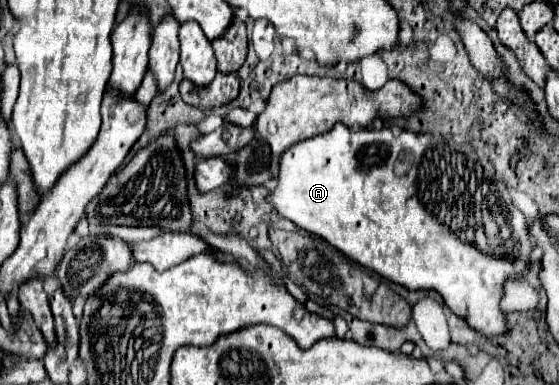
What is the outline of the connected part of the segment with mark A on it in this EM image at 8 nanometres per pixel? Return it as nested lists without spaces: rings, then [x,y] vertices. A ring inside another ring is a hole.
[[[336,124],[330,132],[320,134],[316,138],[310,140],[302,140],[298,144],[294,144],[290,150],[286,150],[286,154],[282,156],[280,162],[280,176],[278,176],[278,188],[270,192],[270,202],[276,206],[276,210],[292,220],[298,228],[308,230],[310,234],[316,234],[320,238],[324,238],[328,244],[332,244],[334,248],[338,248],[342,254],[346,254],[350,260],[358,262],[360,266],[380,274],[382,278],[404,286],[406,290],[434,290],[442,296],[444,304],[458,314],[458,318],[464,318],[466,324],[470,324],[470,328],[478,330],[480,334],[484,334],[486,338],[494,338],[494,336],[502,336],[508,332],[506,326],[506,314],[500,308],[500,300],[504,296],[504,284],[508,278],[516,278],[522,276],[528,266],[530,266],[530,252],[534,250],[534,240],[530,238],[528,232],[528,218],[512,204],[510,194],[506,190],[506,184],[502,180],[496,178],[494,166],[490,164],[490,160],[484,154],[478,154],[478,150],[474,146],[464,146],[464,144],[456,144],[452,138],[444,138],[440,134],[430,134],[430,132],[422,132],[426,136],[422,136],[424,140],[414,140],[412,132],[400,132],[398,136],[394,136],[392,128],[382,128],[382,130],[350,130],[342,124]],[[400,158],[400,162],[404,162],[404,170],[400,172],[400,176],[396,176],[394,172],[394,162]],[[482,214],[494,214],[494,228],[498,228],[498,236],[494,236],[494,248],[486,244],[486,234],[484,234],[484,220]]]

